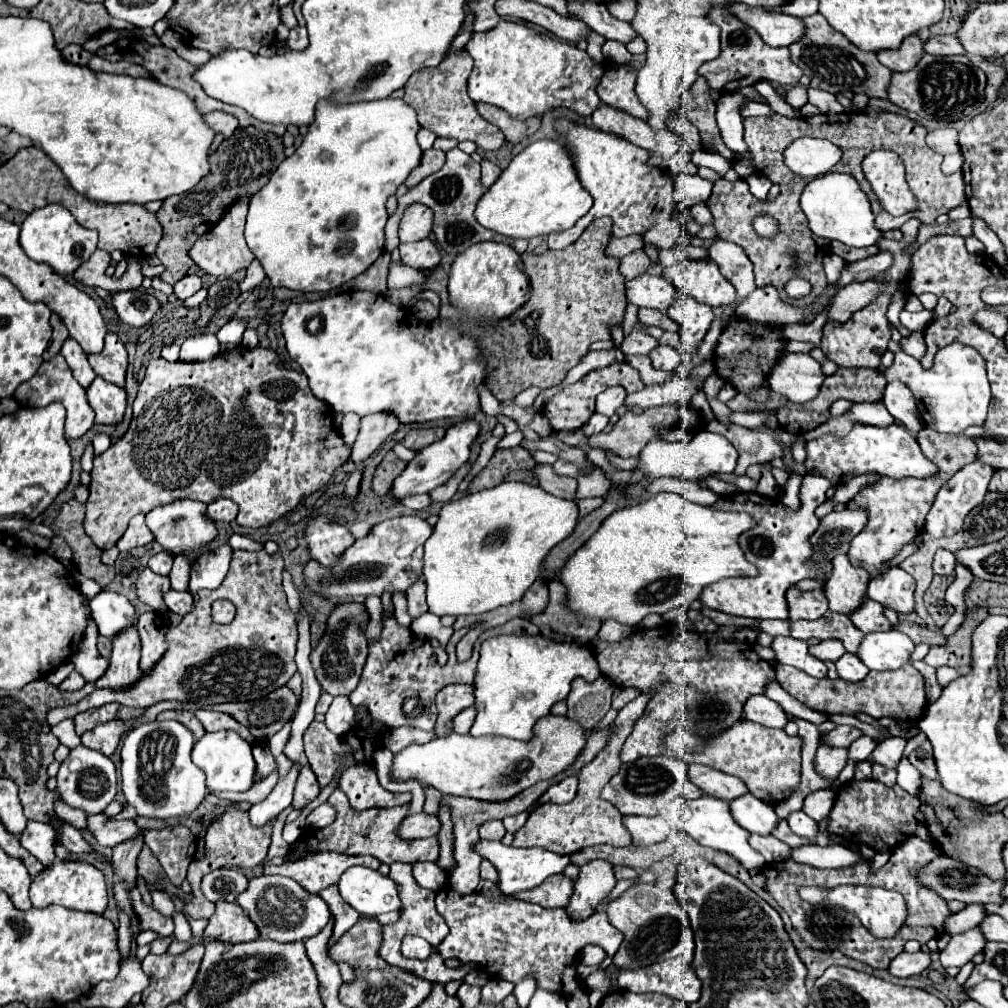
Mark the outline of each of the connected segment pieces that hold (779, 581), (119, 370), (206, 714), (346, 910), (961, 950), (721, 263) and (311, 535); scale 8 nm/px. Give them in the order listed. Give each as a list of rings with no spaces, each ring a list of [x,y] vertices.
[[[806,474],[802,480],[802,490],[800,490],[800,508],[792,510],[784,506],[778,500],[766,498],[758,492],[738,492],[732,496],[722,496],[712,508],[718,510],[732,510],[732,512],[746,512],[756,520],[756,526],[744,534],[740,534],[738,544],[744,550],[744,556],[748,558],[750,564],[758,568],[756,578],[728,578],[722,582],[716,582],[700,594],[700,602],[708,608],[720,610],[724,614],[734,614],[734,616],[748,616],[748,618],[788,618],[788,606],[784,592],[804,580],[804,578],[820,578],[828,576],[832,572],[832,564],[824,566],[824,572],[816,568],[808,568],[806,560],[810,558],[810,542],[808,536],[816,532],[818,528],[818,518],[814,510],[826,500],[826,490],[832,484],[826,478]]]
[[[106,334],[104,350],[100,354],[90,354],[88,362],[98,376],[102,376],[104,380],[114,382],[116,386],[124,388],[128,354],[126,354],[126,348],[116,334]]]
[[[196,710],[194,712],[196,718],[202,722],[202,726],[206,728],[206,732],[218,732],[218,730],[236,730],[244,740],[248,740],[250,744],[256,744],[256,738],[252,738],[250,730],[246,726],[240,726],[240,722],[236,722],[230,714],[224,712],[214,712],[214,710]]]
[[[336,884],[324,888],[318,896],[326,900],[330,912],[332,912],[334,930],[332,930],[332,938],[328,940],[328,944],[334,946],[334,944],[338,942],[338,938],[340,938],[348,928],[354,926],[354,922],[360,918],[360,914],[358,914],[354,908],[350,908],[350,904],[346,904],[346,902],[340,898],[340,894],[338,894],[338,886],[336,886]]]
[[[980,928],[968,930],[964,934],[956,934],[956,936],[952,936],[950,944],[940,952],[940,964],[944,968],[948,968],[948,966],[962,968],[966,962],[972,960],[974,954],[982,952],[984,944],[986,944],[986,940],[984,940]]]
[[[716,238],[716,242],[708,248],[708,256],[718,264],[720,272],[736,288],[736,302],[732,304],[732,308],[736,308],[748,294],[752,294],[752,290],[756,290],[752,262],[744,254],[742,246],[720,238]]]
[[[326,514],[312,518],[304,528],[304,542],[310,552],[310,558],[318,560],[324,566],[332,566],[336,556],[342,554],[348,546],[354,544],[346,524],[330,520]]]

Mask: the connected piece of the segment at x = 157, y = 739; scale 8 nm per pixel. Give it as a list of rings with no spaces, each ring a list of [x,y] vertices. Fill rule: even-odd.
[[[154,720],[148,724],[140,724],[128,732],[122,746],[122,766],[120,766],[122,792],[126,796],[126,804],[134,806],[138,816],[180,818],[180,816],[188,816],[198,808],[198,804],[204,800],[208,790],[204,784],[204,772],[198,766],[194,766],[194,762],[190,760],[192,746],[194,746],[194,736],[176,720],[166,720],[166,722]],[[168,738],[174,740],[172,768],[164,772],[154,772],[152,762],[142,760],[142,756],[150,756],[150,752],[142,754],[142,750],[164,750]],[[150,778],[156,778],[156,786],[148,784]]]

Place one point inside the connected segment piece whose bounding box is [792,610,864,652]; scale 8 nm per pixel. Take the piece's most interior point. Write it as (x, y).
(839, 626)

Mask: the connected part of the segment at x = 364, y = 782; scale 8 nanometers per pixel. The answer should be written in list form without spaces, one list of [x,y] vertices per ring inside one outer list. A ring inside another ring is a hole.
[[[352,764],[340,778],[340,788],[354,810],[388,808],[410,800],[410,794],[388,792],[380,786],[376,772],[368,764]]]

